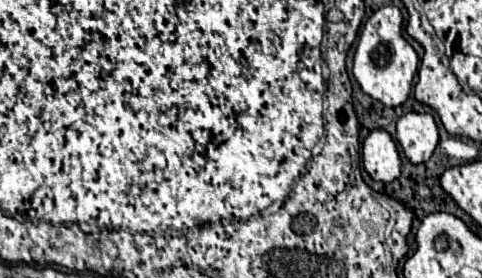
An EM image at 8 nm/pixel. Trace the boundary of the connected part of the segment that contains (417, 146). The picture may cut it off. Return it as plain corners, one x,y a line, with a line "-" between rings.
405,113
397,121
397,139
411,163
423,163
427,161
437,143
439,143
439,133
437,125
431,113

